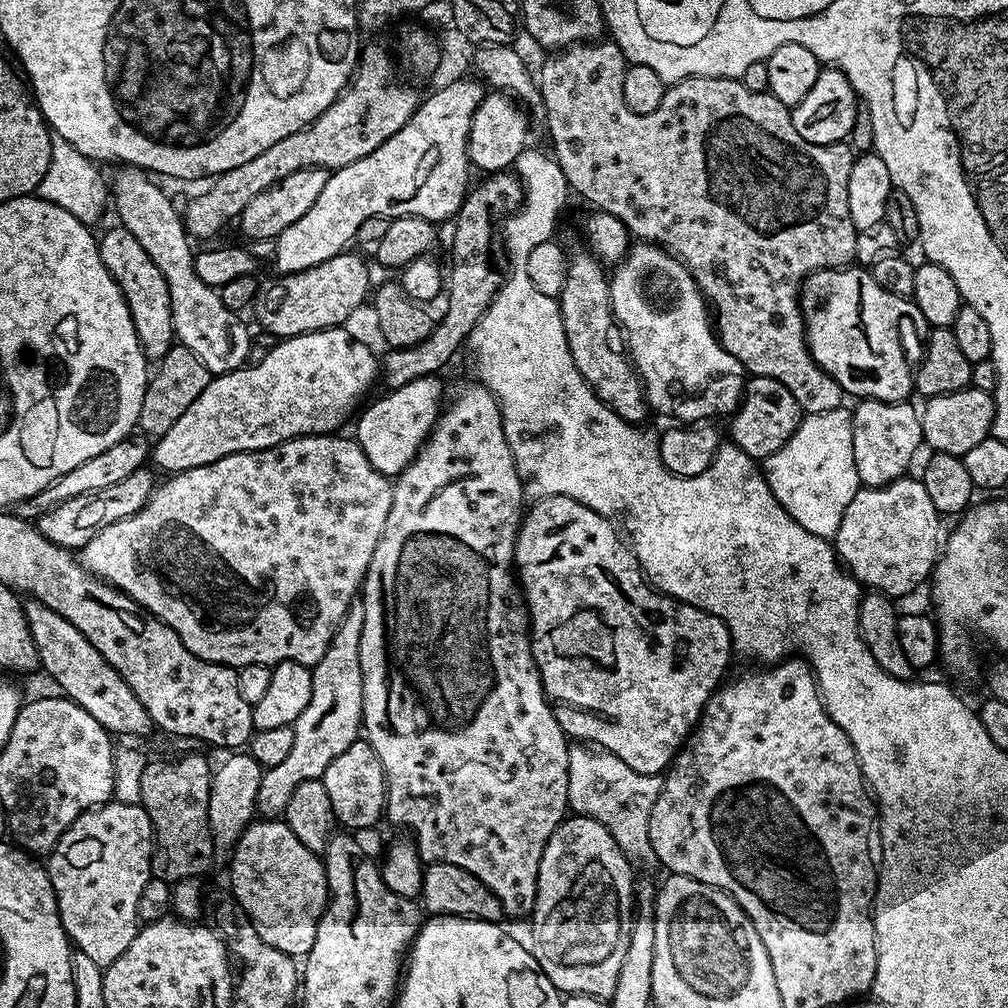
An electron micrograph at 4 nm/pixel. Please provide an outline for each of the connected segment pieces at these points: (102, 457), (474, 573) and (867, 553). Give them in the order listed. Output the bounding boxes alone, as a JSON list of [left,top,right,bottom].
[[10,434,150,522],[360,382,570,918],[834,474,942,598]]

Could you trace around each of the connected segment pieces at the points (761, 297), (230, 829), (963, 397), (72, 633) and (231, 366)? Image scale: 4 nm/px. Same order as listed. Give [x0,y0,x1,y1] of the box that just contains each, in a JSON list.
[[538,42,856,414],[208,750,265,853],[920,386,996,458],[23,598,154,736],[110,166,254,374]]

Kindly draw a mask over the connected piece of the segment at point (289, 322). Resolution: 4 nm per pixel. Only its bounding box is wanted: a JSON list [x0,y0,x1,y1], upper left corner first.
[256,250,370,338]

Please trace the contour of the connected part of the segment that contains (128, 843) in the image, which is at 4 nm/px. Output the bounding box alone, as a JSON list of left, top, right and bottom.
[46,802,152,966]

